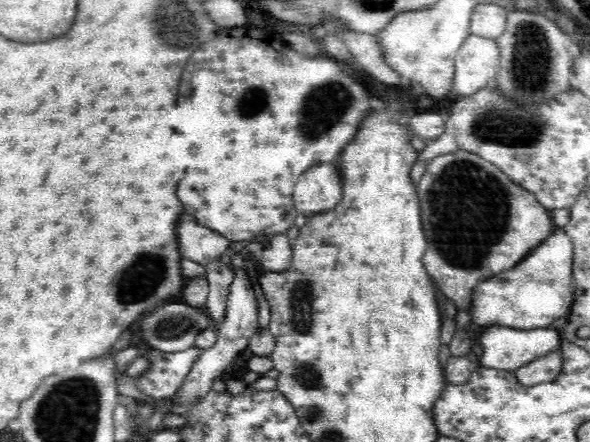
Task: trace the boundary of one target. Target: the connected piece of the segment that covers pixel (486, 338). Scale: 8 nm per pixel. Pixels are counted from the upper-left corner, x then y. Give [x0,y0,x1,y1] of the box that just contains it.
[478,327,562,371]

